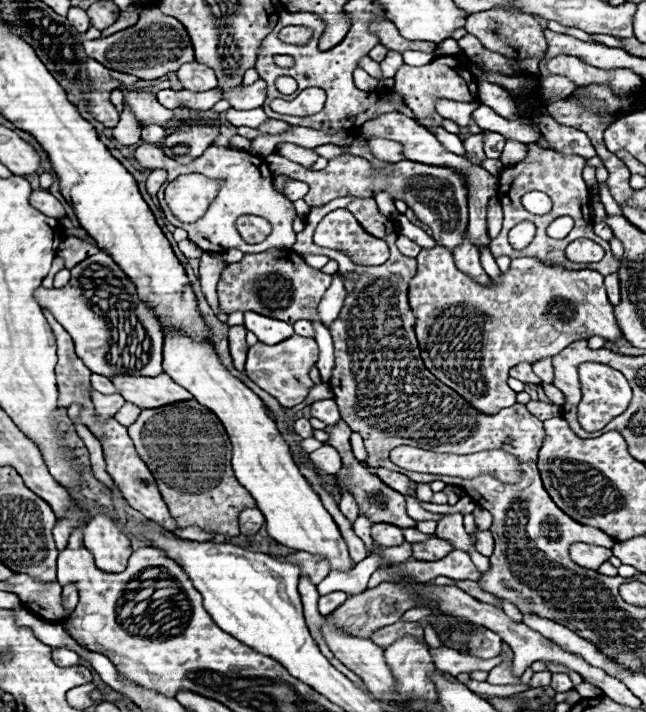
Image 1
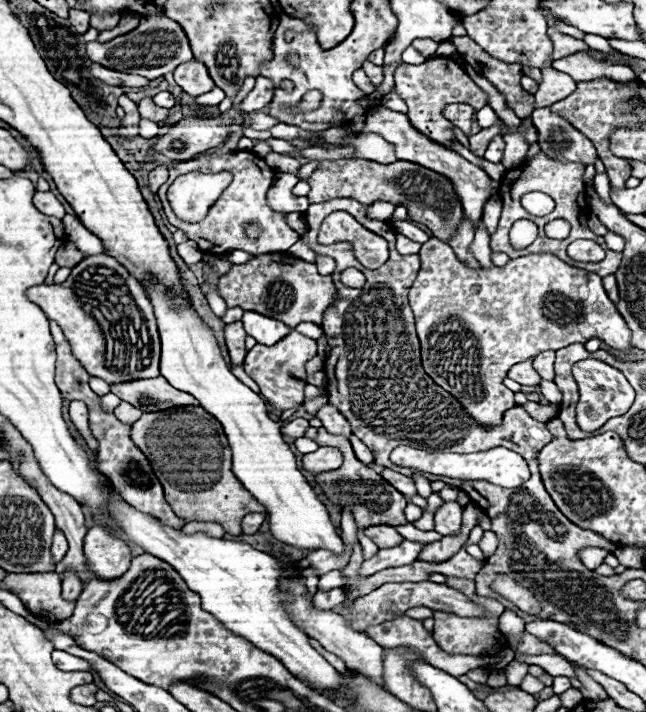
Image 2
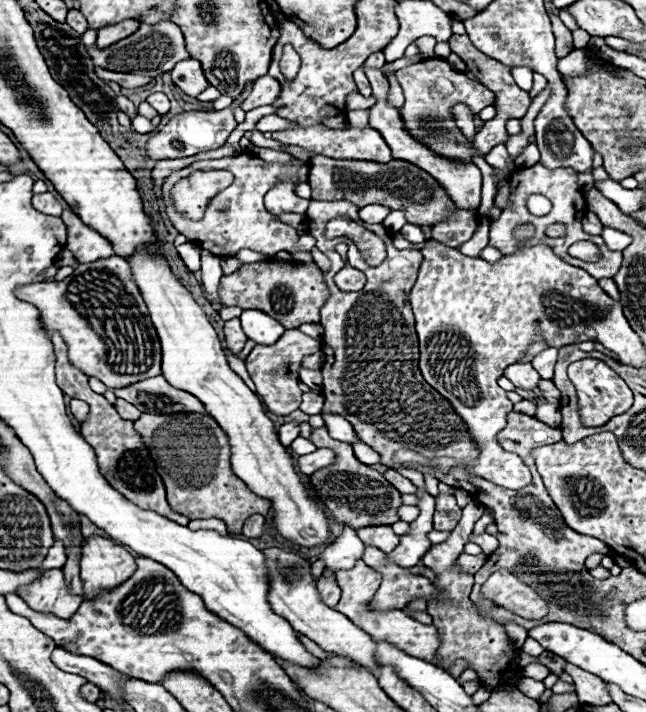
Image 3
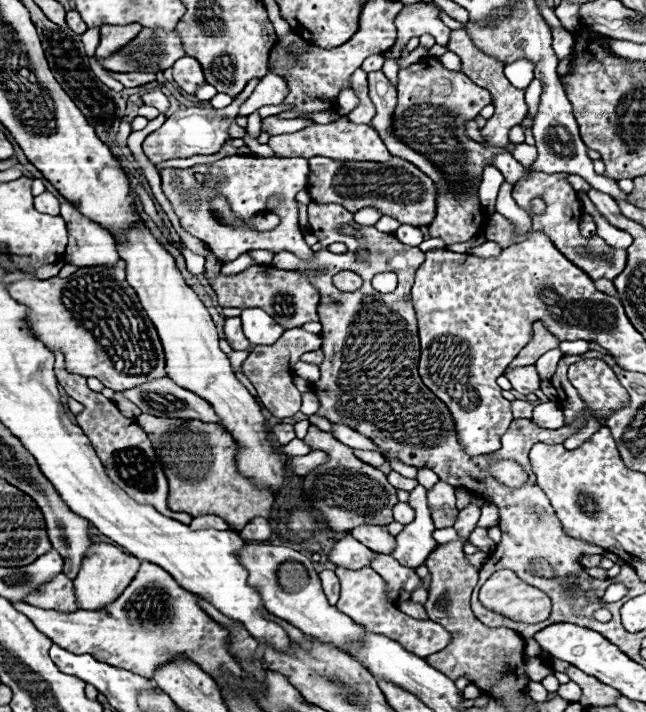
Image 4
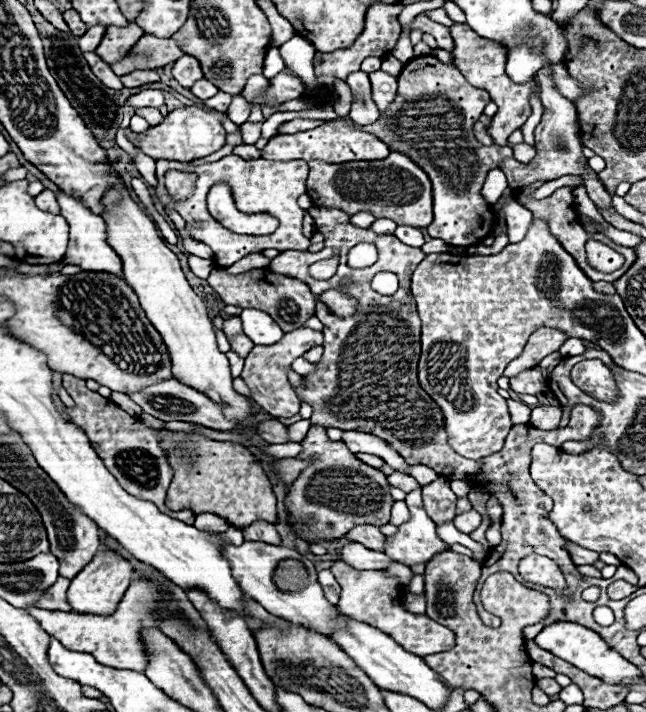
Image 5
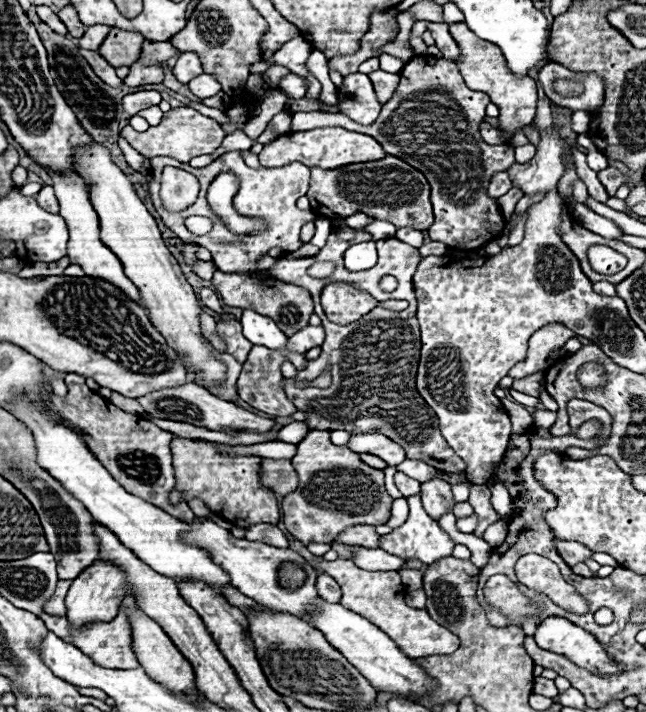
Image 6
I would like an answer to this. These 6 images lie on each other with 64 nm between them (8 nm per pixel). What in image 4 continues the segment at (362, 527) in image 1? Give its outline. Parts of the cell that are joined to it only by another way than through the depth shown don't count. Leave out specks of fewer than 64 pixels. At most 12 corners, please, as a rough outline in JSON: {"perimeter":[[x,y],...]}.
{"perimeter":[[375,554],[370,567],[386,580],[400,604],[426,586],[412,568],[391,555]]}

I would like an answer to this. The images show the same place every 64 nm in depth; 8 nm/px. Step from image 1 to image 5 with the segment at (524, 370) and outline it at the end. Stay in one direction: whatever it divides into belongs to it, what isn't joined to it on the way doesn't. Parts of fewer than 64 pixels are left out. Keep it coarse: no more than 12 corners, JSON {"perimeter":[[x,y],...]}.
{"perimeter":[[538,368],[510,378],[510,390],[540,394],[546,378]]}

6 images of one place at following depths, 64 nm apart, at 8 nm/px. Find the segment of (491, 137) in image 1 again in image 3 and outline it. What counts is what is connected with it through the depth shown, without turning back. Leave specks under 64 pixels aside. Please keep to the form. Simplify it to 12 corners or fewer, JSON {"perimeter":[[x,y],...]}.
{"perimeter":[[505,144],[494,146],[484,158],[506,178],[518,170]]}

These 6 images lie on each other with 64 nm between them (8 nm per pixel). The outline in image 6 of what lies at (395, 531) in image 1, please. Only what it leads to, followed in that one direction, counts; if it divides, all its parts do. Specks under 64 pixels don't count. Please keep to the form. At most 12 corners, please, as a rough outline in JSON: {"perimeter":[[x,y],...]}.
{"perimeter":[[374,526],[342,530],[334,542],[376,548]]}

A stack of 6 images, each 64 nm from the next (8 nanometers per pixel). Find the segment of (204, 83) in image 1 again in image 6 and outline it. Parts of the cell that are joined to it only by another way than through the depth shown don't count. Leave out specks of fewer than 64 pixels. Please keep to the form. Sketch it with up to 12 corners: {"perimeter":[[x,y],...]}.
{"perimeter":[[196,52],[180,54],[174,76],[182,84],[202,74]]}

